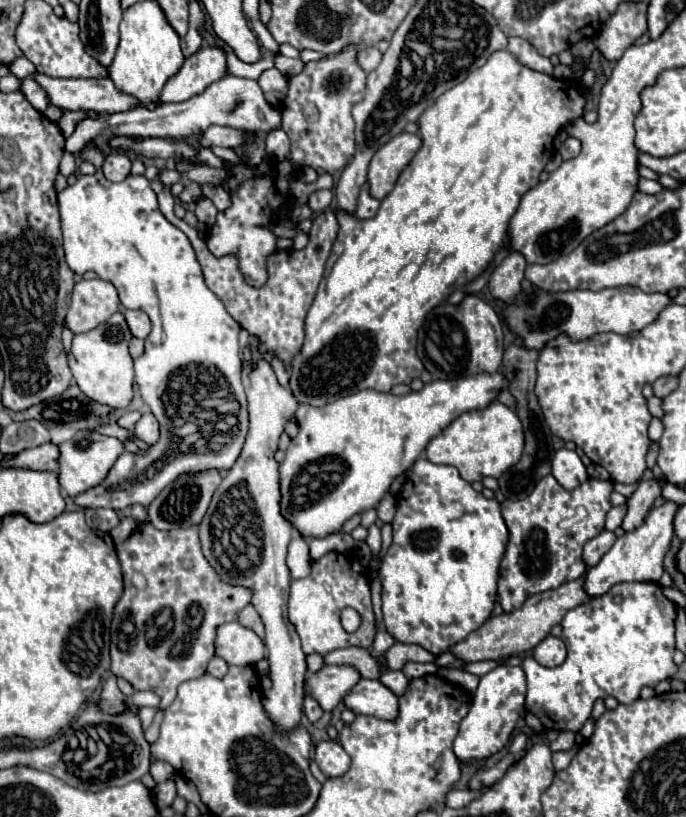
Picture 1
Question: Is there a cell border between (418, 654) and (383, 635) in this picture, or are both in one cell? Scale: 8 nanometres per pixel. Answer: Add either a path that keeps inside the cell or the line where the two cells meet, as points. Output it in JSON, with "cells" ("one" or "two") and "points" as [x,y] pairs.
{"cells":"two","points":[[384,667],[386,666],[386,662],[383,658],[383,654],[386,654],[388,652],[388,649],[390,649],[390,647],[394,645],[395,641]]}

